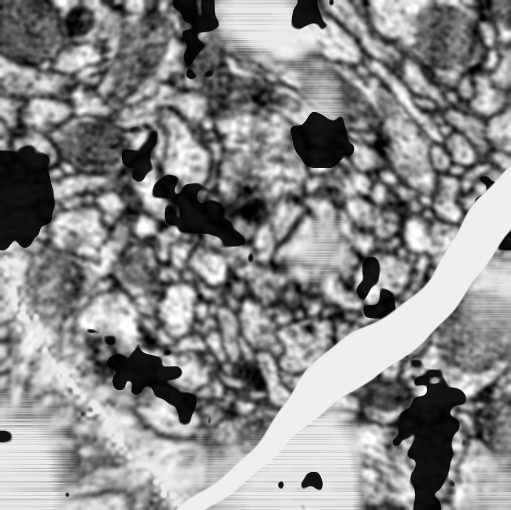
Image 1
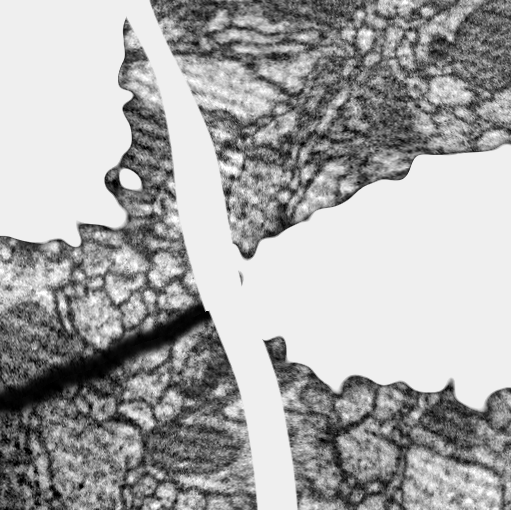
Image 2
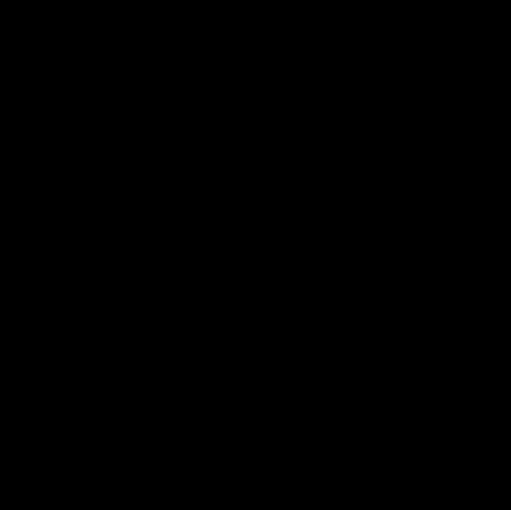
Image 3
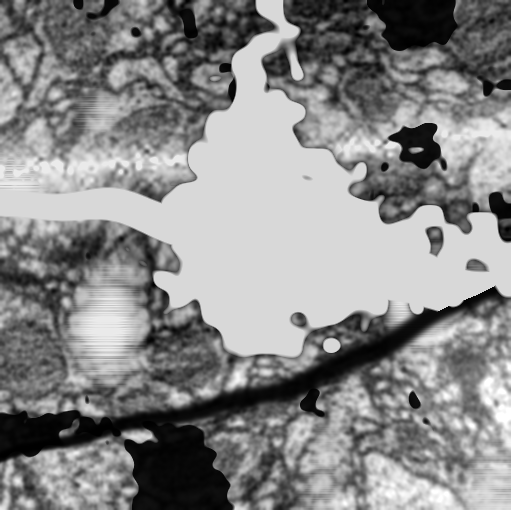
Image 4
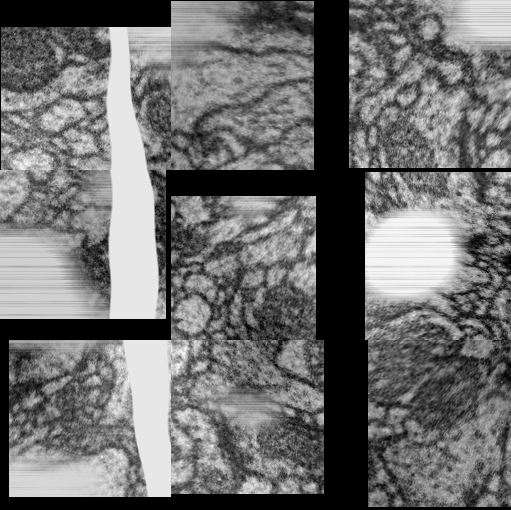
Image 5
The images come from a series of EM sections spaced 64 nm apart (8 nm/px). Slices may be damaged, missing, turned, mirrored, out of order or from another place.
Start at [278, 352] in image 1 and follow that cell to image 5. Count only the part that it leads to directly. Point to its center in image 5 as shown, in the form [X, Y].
[278, 328]

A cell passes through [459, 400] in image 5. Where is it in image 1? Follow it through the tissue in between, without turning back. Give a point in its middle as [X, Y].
[385, 397]

